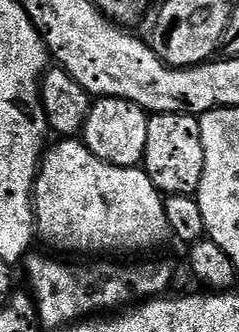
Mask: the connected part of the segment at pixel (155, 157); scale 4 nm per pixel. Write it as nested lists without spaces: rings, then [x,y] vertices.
[[[155,113],[148,123],[148,147],[144,158],[146,174],[159,193],[176,195],[197,194],[204,175],[204,143],[200,139],[200,120],[188,113]]]

